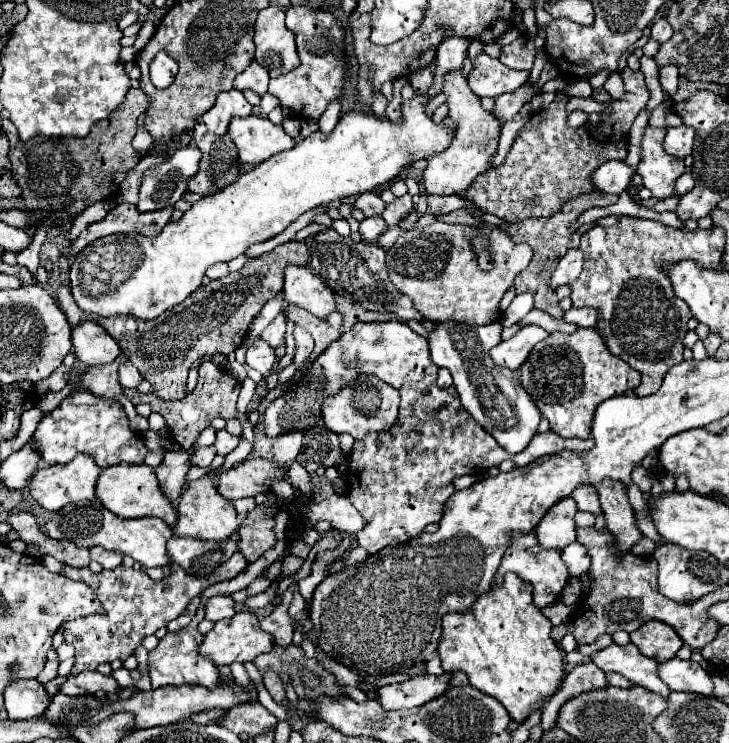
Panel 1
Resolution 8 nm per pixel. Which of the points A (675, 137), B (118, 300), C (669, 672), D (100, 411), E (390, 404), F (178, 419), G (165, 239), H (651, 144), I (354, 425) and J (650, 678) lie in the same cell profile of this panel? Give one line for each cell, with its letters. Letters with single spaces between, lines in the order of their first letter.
A
B G
C
D
E I
F
H
J

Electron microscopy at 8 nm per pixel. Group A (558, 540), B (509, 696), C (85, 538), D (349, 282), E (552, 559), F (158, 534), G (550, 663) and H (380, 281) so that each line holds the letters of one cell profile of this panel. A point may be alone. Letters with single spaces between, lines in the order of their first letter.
A
B G
C F
D H
E

